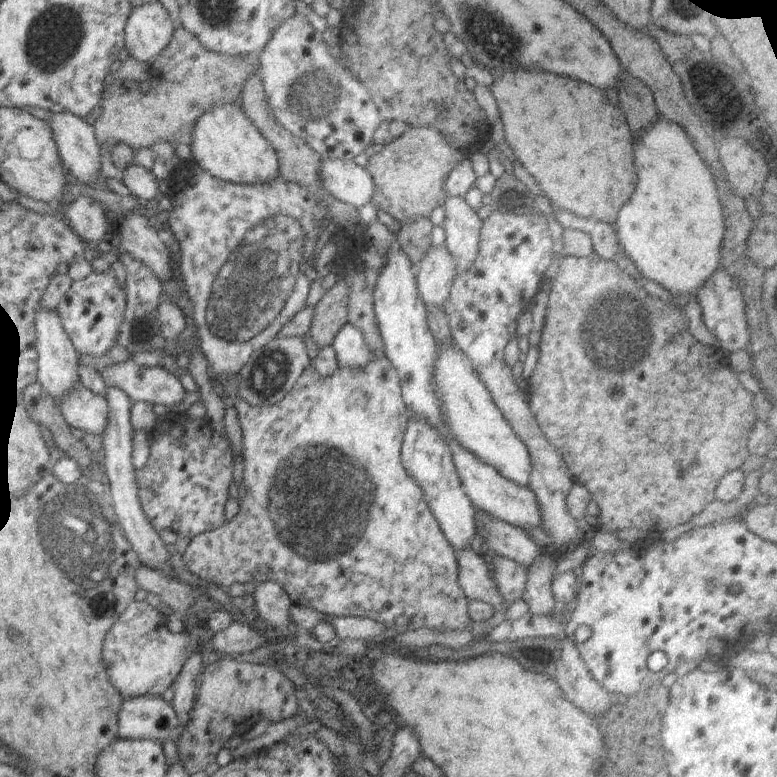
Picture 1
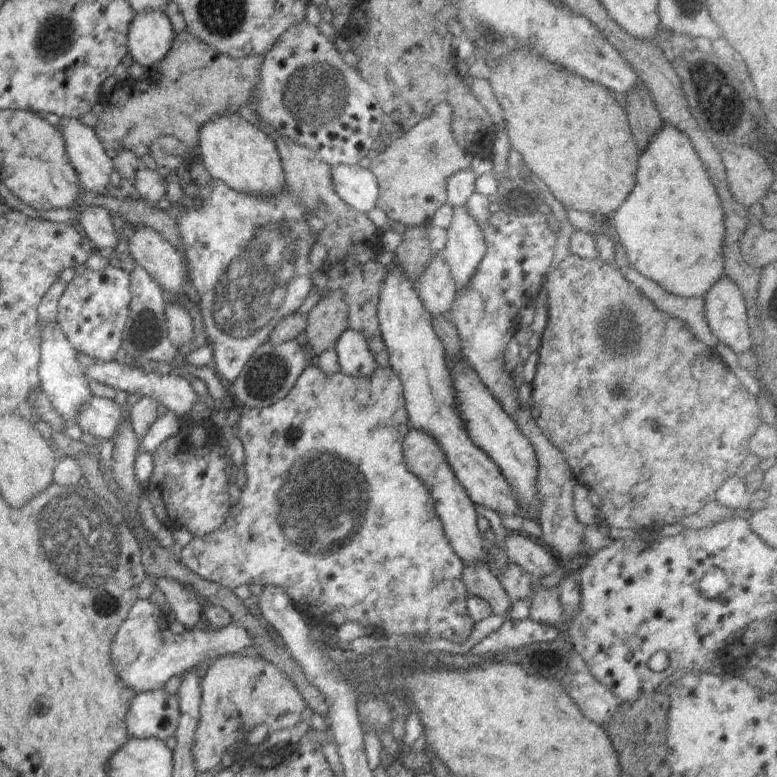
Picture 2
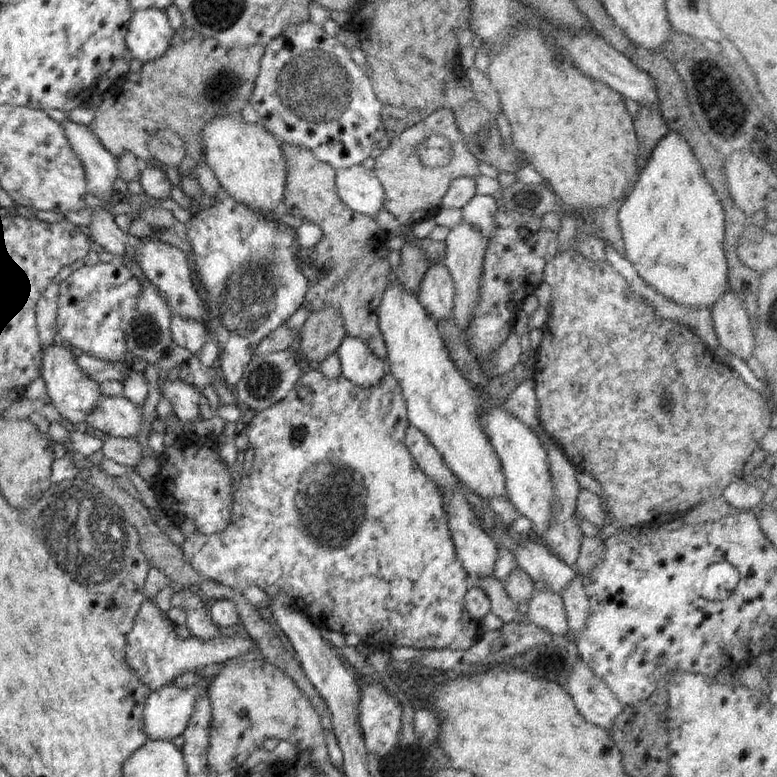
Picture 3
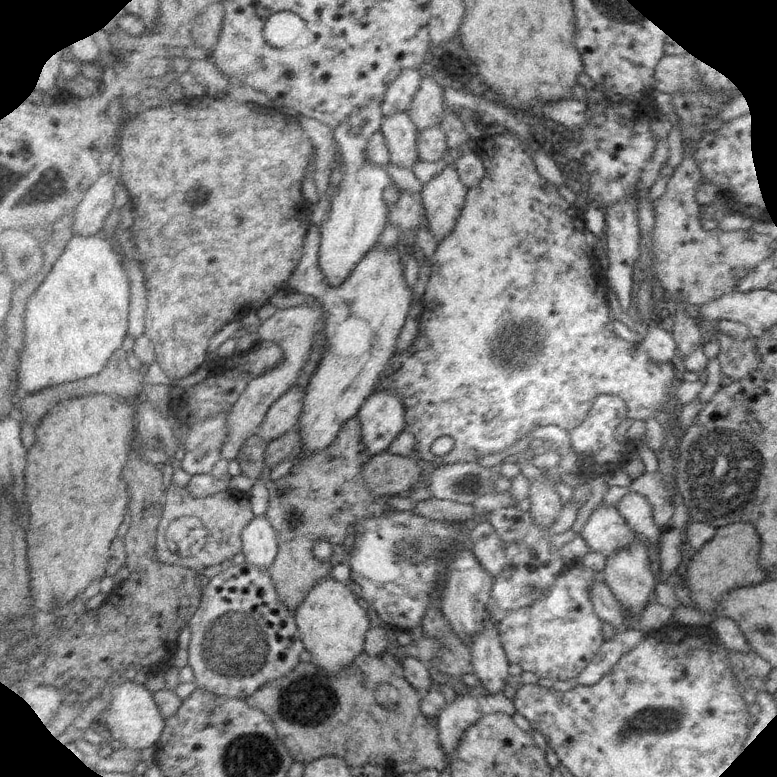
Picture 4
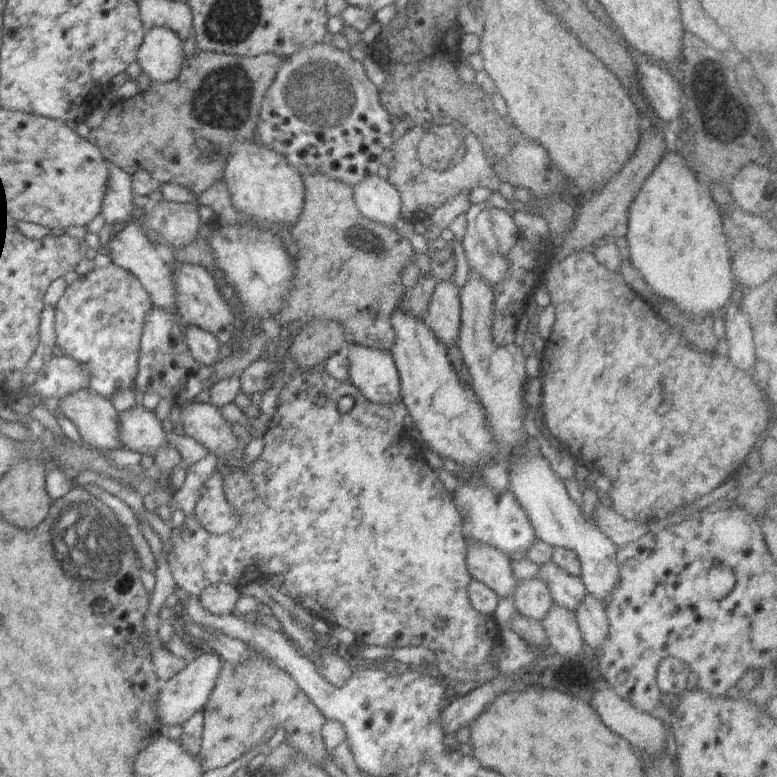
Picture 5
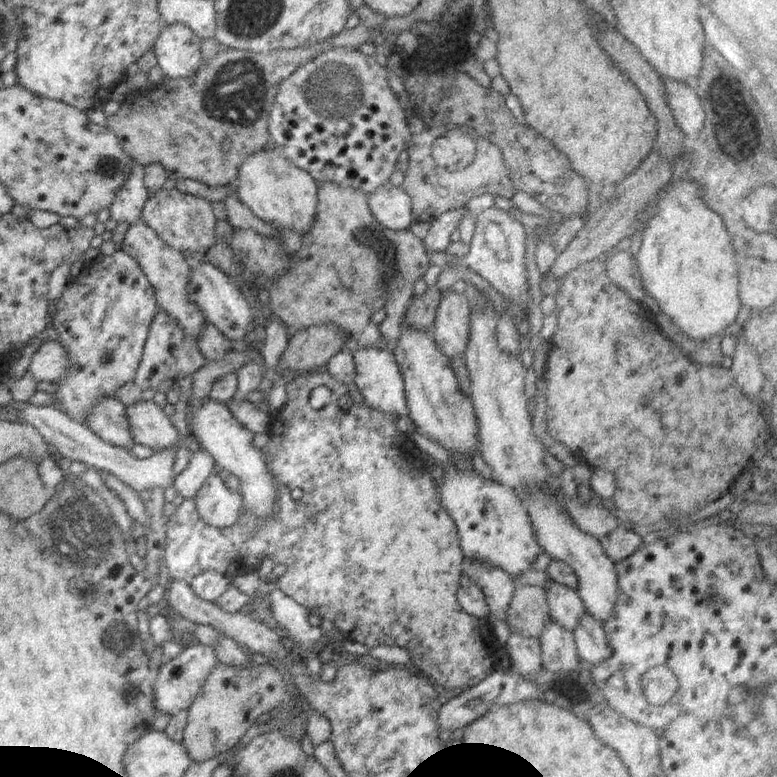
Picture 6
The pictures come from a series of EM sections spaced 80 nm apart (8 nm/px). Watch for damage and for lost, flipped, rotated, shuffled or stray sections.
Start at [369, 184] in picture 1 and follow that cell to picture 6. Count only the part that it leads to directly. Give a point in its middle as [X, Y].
[390, 205]

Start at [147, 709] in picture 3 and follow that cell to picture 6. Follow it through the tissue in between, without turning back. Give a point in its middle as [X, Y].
[179, 682]

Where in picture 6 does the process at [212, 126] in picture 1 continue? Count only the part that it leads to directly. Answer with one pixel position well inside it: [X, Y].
[274, 190]

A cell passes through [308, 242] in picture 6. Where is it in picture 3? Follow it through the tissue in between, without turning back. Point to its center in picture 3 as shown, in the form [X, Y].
[351, 259]

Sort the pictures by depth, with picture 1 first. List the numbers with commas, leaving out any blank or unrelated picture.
1, 2, 3, 4, 5, 6

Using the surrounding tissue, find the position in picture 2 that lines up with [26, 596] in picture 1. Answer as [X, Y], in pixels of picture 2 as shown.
[26, 596]

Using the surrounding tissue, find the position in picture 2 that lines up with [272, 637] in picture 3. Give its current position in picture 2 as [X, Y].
[265, 631]

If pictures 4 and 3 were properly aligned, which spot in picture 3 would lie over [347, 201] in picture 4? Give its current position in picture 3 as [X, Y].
[552, 492]

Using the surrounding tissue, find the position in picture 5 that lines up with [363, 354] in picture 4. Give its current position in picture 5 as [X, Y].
[428, 397]

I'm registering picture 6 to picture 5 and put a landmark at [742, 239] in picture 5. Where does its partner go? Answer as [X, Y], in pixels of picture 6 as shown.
[748, 255]

